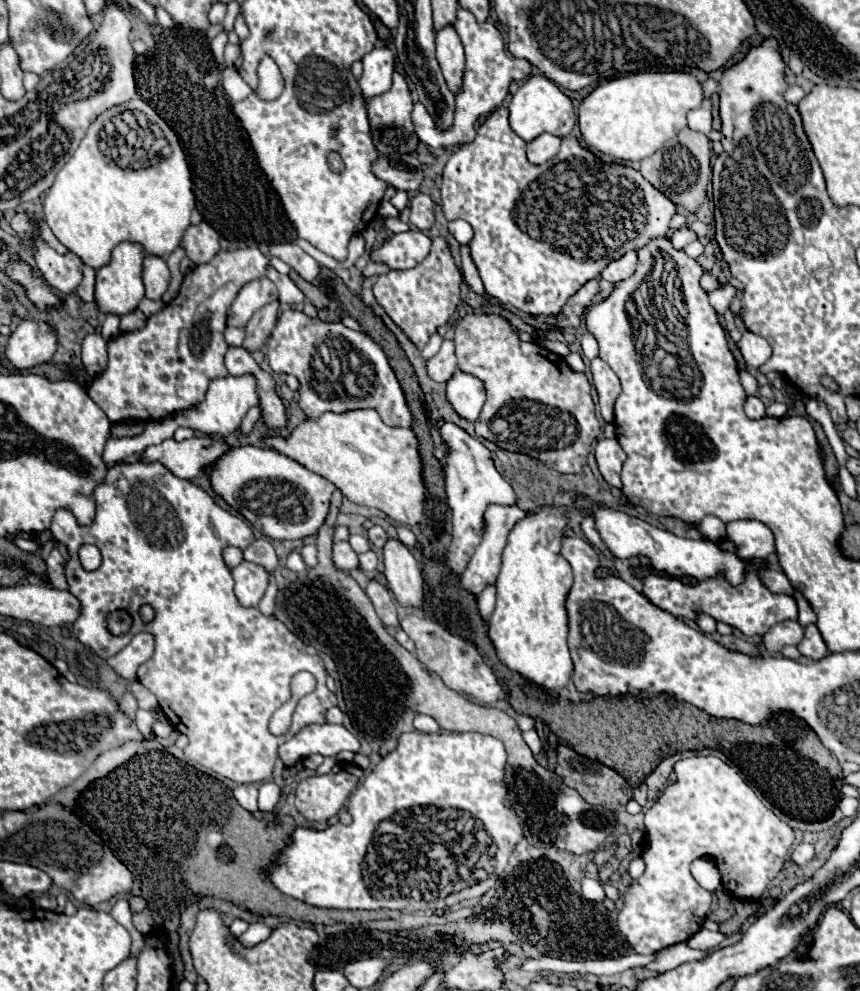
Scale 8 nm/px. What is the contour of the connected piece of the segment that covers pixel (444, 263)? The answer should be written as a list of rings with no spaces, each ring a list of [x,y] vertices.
[[[435,238],[429,256],[421,264],[409,270],[389,270],[387,274],[381,274],[373,286],[373,294],[391,320],[419,350],[423,350],[429,336],[453,316],[459,304],[459,284],[461,272],[447,250],[447,242],[443,238]]]

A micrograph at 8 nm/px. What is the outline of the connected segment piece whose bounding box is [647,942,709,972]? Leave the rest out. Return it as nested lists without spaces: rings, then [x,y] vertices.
[[[685,942],[683,944],[677,944],[677,946],[671,946],[663,952],[659,952],[657,960],[651,962],[647,966],[647,970],[655,970],[655,972],[667,972],[667,970],[673,970],[685,962],[697,962],[697,960],[703,960],[707,958],[709,952],[705,950],[693,950],[689,948]]]

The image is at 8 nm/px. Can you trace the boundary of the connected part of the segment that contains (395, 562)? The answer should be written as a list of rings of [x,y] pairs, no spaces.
[[[389,538],[383,546],[383,564],[387,586],[399,604],[419,608],[423,596],[423,574],[411,550],[401,540]]]

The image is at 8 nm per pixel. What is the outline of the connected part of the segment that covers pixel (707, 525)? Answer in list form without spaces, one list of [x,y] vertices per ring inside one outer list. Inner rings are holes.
[[[705,517],[699,526],[701,533],[710,541],[726,539],[726,525],[717,517]]]

